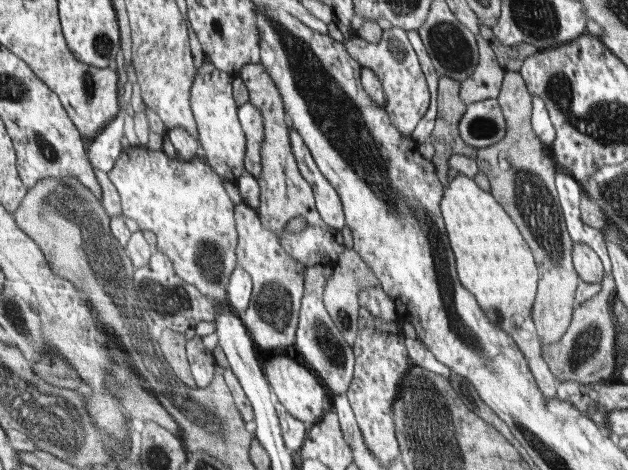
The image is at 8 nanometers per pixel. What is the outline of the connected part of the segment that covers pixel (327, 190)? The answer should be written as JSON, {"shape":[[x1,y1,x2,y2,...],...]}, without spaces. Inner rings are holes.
{"shape":[[290,123,288,127,298,169,312,188,317,210,321,212,322,218,327,223,330,223,336,229,342,229,345,226,346,214,343,214,345,207,340,194,322,171,319,170,314,155,311,154,310,147,306,145,300,132,294,129,294,126]]}

